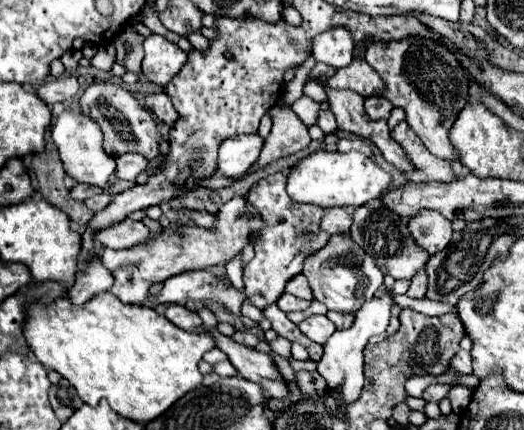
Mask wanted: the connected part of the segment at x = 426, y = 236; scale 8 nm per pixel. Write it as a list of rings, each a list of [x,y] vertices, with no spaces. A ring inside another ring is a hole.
[[[420,211],[420,215],[410,219],[408,229],[418,247],[428,255],[442,251],[452,239],[450,221],[442,219],[442,215],[438,215],[436,211]]]

